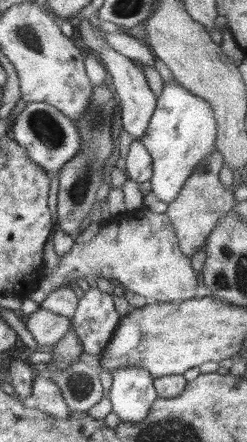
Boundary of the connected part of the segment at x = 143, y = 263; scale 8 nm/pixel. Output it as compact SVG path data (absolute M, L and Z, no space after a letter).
M140 207L132 212L114 215L106 225L100 225L96 237L88 243L74 243L66 254L59 257L54 272L41 278L38 285L28 292L27 298L41 304L56 288L77 281L78 278L86 279L88 275L96 279L98 274L145 299L156 299L164 303L194 298L196 288L201 284L190 258L179 247L169 217L164 213L154 213L147 207Z

